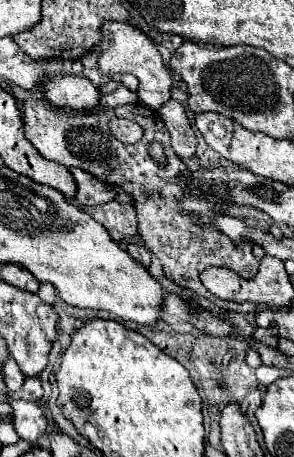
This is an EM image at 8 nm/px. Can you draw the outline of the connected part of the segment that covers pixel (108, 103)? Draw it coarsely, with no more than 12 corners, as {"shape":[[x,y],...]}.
{"shape":[[126,86],[100,98],[98,108],[116,108],[136,102],[136,92]]}

